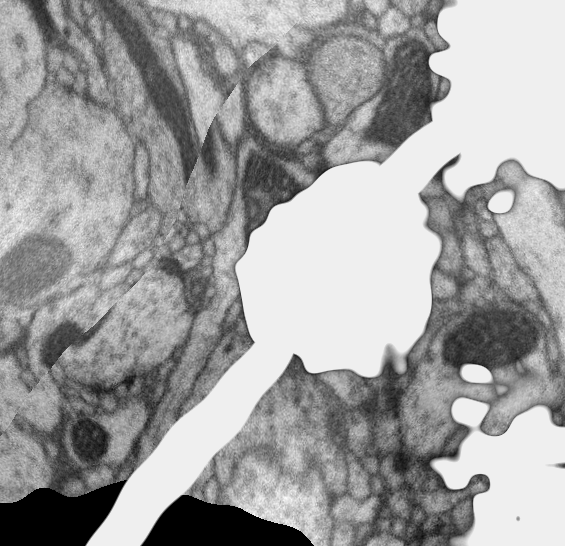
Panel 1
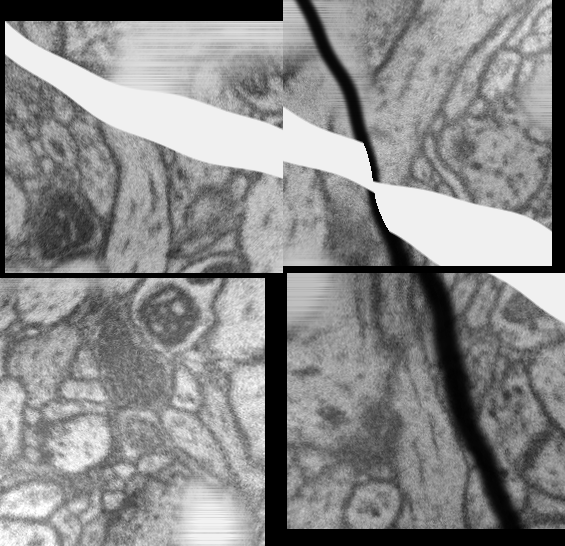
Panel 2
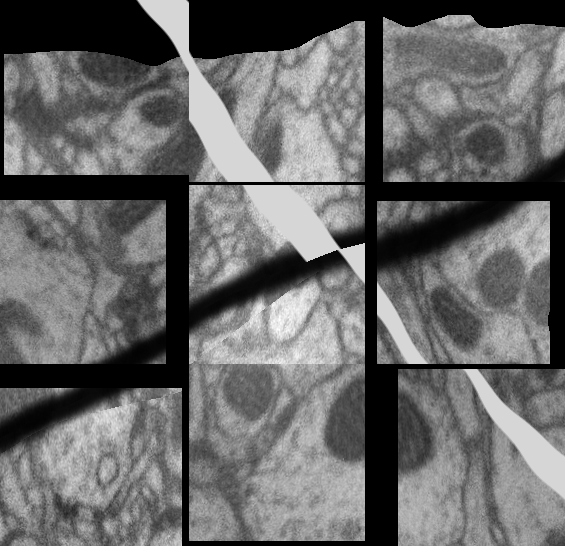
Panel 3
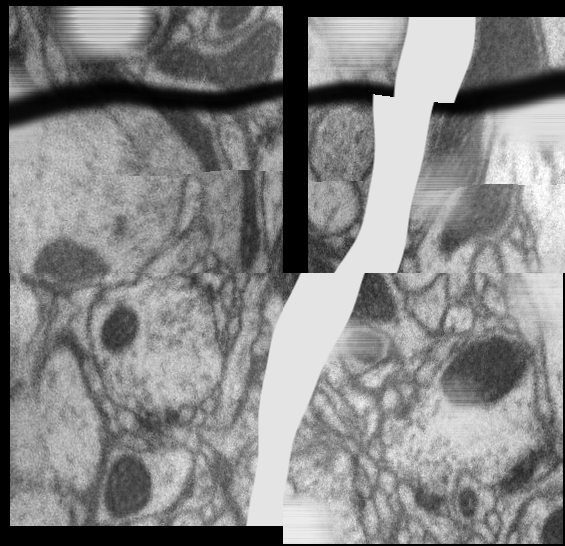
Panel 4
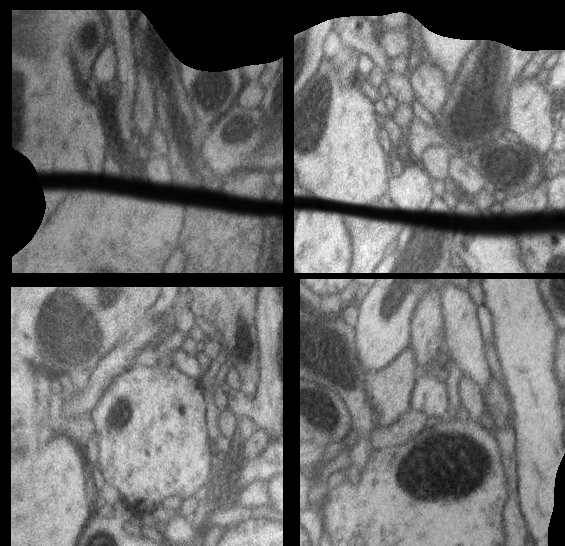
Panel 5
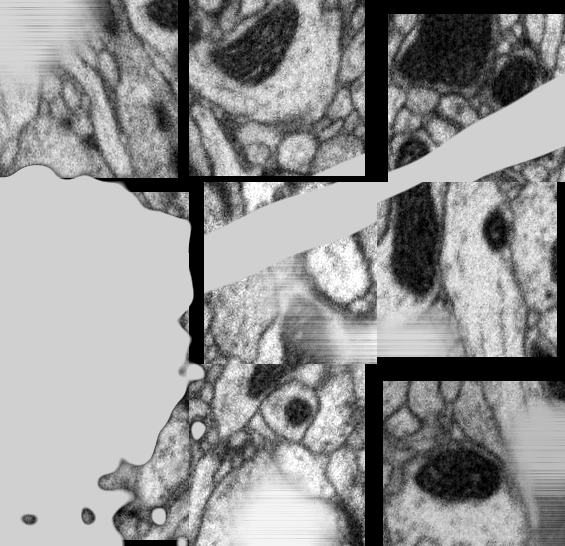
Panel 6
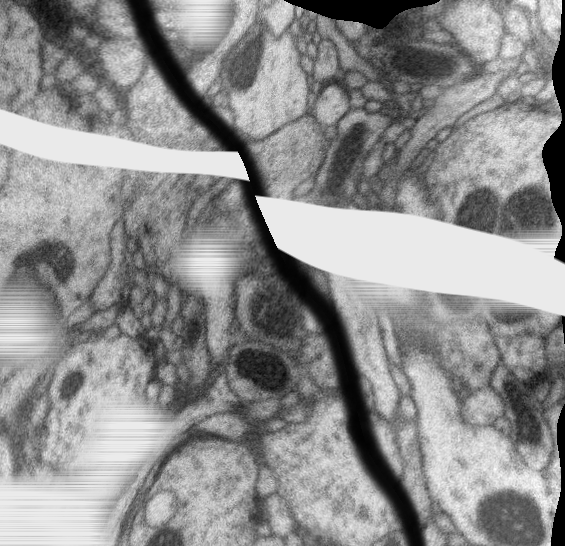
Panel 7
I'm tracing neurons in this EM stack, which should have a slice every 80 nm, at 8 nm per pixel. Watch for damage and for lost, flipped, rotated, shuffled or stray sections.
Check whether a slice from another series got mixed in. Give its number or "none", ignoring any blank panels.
2

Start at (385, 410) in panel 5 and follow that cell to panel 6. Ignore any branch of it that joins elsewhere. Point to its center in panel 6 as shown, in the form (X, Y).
(390, 391)

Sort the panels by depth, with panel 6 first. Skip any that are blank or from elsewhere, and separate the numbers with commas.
6, 1, 4, 5, 7, 3

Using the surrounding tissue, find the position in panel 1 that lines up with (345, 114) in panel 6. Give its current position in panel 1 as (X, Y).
(362, 18)

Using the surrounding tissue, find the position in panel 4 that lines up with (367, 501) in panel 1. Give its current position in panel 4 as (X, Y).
(392, 513)

